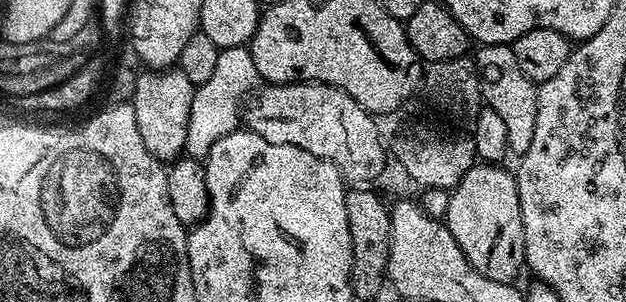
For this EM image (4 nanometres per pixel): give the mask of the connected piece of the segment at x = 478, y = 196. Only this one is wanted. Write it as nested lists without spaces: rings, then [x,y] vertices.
[[[477,163],[462,175],[462,179],[448,194],[446,215],[442,218],[448,226],[454,243],[466,259],[486,279],[515,282],[520,268],[525,268],[522,207],[518,199],[516,174],[511,168],[503,169],[500,163]]]

